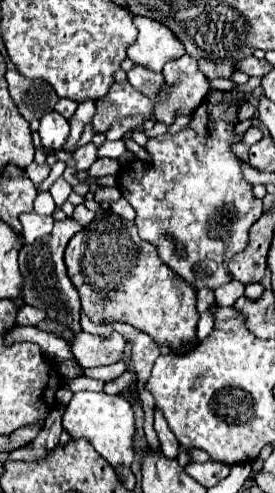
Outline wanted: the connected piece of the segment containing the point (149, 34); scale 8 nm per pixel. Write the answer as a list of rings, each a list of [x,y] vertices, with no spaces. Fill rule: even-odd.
[[[136,16],[134,24],[140,34],[138,40],[128,48],[128,58],[132,62],[160,72],[168,60],[178,60],[178,56],[186,54],[182,42],[164,24],[144,16]]]

